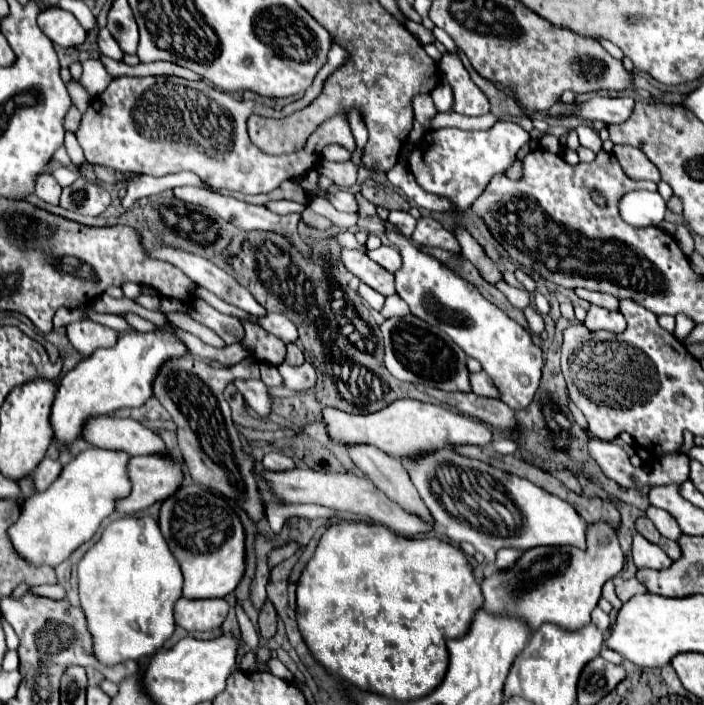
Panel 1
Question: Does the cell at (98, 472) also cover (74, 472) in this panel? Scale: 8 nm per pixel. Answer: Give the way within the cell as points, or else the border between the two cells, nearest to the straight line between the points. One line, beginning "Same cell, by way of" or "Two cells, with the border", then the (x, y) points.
Same cell, by way of (87, 467)

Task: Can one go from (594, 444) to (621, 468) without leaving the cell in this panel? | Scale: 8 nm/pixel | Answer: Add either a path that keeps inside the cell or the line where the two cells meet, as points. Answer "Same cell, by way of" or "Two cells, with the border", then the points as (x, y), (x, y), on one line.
Same cell, by way of (613, 452)

